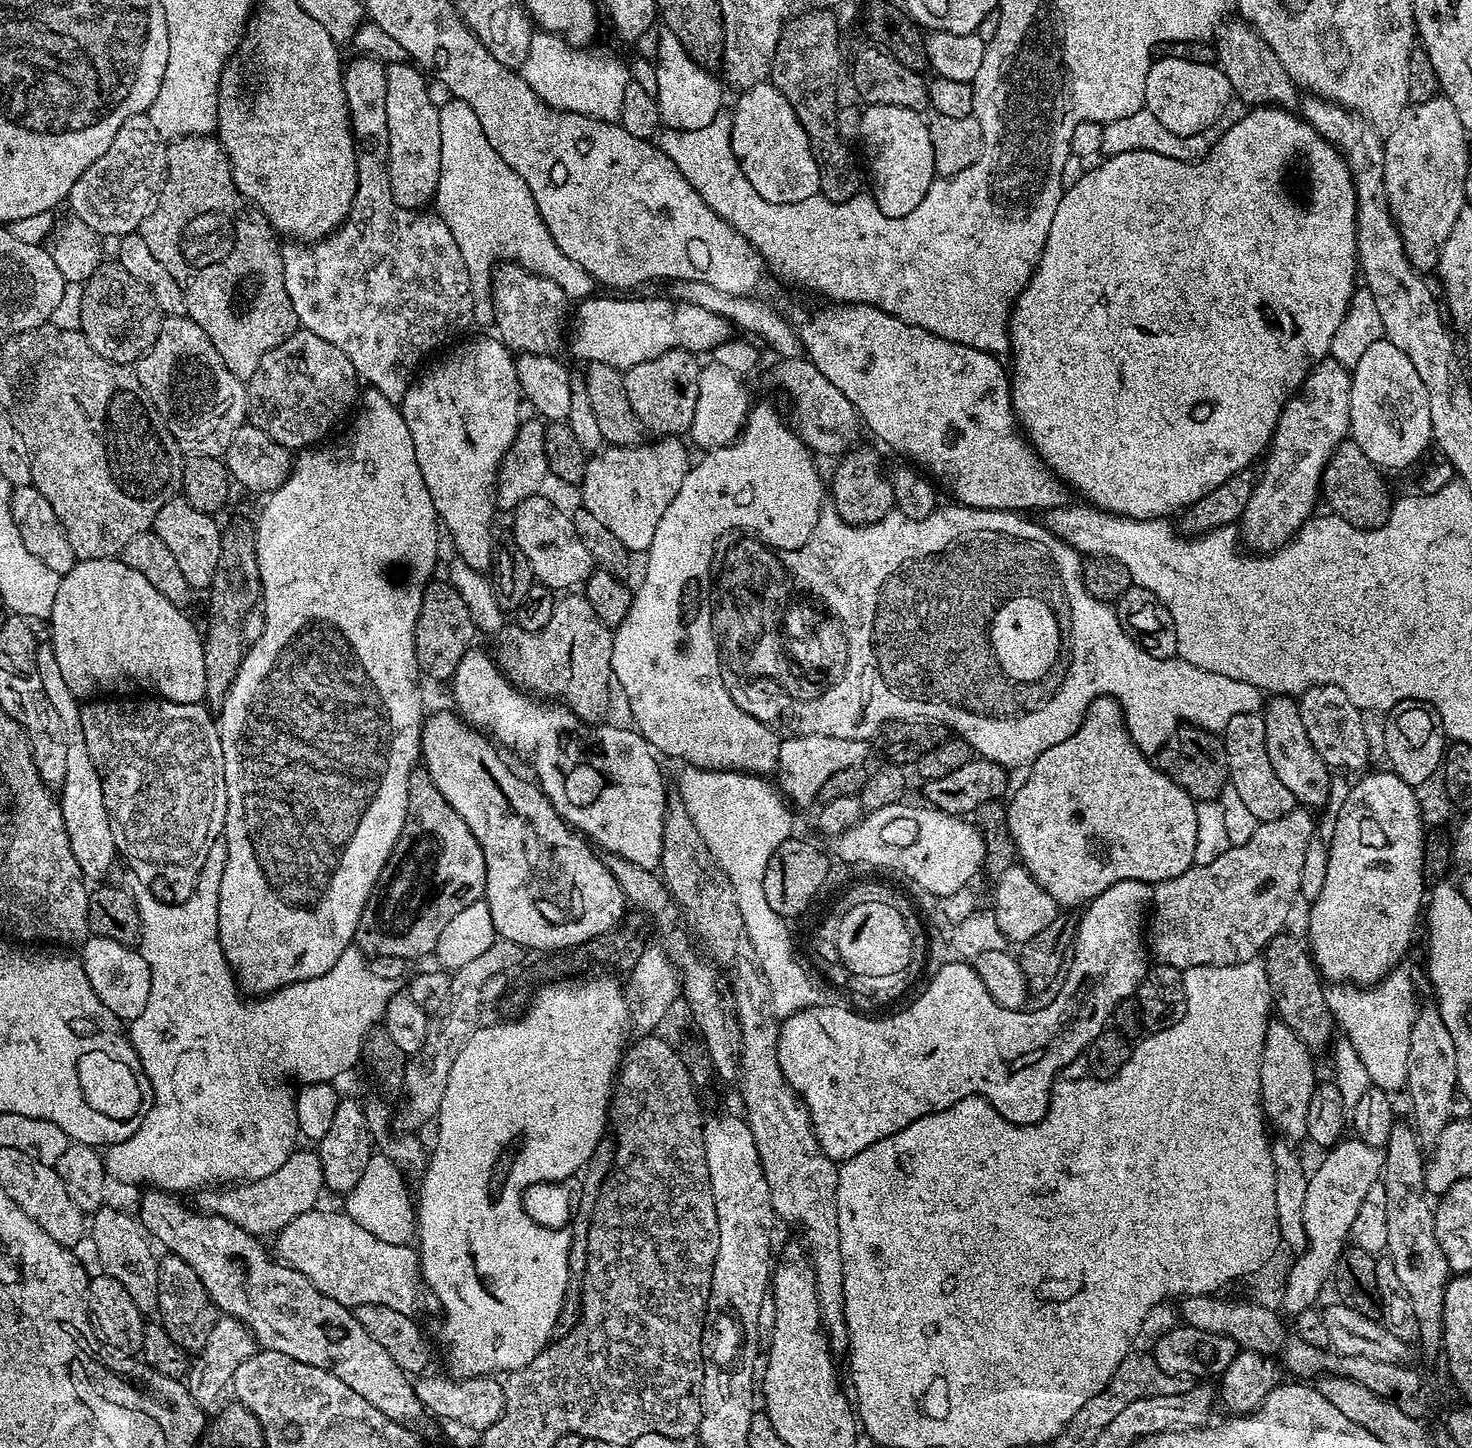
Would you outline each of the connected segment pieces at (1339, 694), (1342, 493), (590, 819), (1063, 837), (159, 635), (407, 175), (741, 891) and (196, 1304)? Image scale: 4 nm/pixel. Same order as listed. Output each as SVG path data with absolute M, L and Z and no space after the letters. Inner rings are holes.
M1315 684L1312 688L1305 688L1303 692L1299 693L1298 703L1300 706L1300 713L1302 714L1302 724L1306 726L1306 734L1310 738L1310 742L1314 746L1314 750L1318 750L1318 754L1322 758L1322 762L1328 764L1329 769L1332 770L1344 770L1340 768L1349 768L1350 771L1359 773L1361 770L1367 769L1368 764L1368 728L1364 725L1364 719L1366 719L1365 713L1358 706L1354 706L1354 702L1350 702L1350 698L1346 698L1346 694L1343 690L1338 690L1338 686L1333 684Z
M1350 438L1341 442L1332 453L1328 464L1324 468L1322 481L1322 496L1335 515L1356 528L1380 528L1388 521L1388 514L1392 511L1394 496L1388 493L1384 485L1385 473L1376 467L1366 454L1362 454L1362 446Z
M469 650L465 654L451 678L455 711L473 728L487 730L501 745L516 744L518 751L528 755L536 771L535 783L544 791L544 797L554 806L556 813L573 830L594 842L597 849L605 848L605 853L626 858L626 862L634 862L634 866L642 866L642 870L647 872L656 872L660 866L662 826L670 792L664 789L664 778L652 745L631 727L619 728L609 722L601 723L599 727L589 726L563 704L545 702L521 692L509 682L489 653L487 656L476 651Z
M1099 696L1094 702L1088 704L1084 712L1084 720L1078 726L1078 730L1066 742L1058 742L1058 746L1050 746L1040 757L1027 769L1028 777L1020 784L1016 793L1011 793L1012 801L1007 801L1008 829L1014 838L1016 855L1019 863L1024 865L1031 876L1054 898L1057 905L1072 910L1079 906L1087 905L1102 890L1114 886L1114 882L1123 880L1137 880L1146 882L1153 886L1160 884L1163 880L1178 878L1194 864L1194 842L1198 838L1198 814L1196 813L1197 801L1188 795L1188 791L1180 784L1176 784L1164 772L1156 767L1155 763L1145 753L1138 750L1138 746L1130 738L1128 729L1124 727L1124 711L1120 704L1112 696Z
M112 557L110 559L86 559L76 562L74 567L61 577L58 591L55 595L54 608L48 617L48 623L52 628L50 643L54 650L59 668L61 668L62 678L66 681L66 686L80 700L90 700L93 698L122 698L145 694L166 701L178 702L179 705L199 704L206 698L206 666L203 635L190 622L188 615L168 598L163 597L154 586L138 570L133 570L126 566L123 559Z
M411 62L389 64L384 73L390 190L404 208L420 210L433 203L442 170L440 110L428 93L425 73L417 65Z
M684 766L681 769L678 794L690 813L698 834L702 834L702 842L706 842L706 850L714 854L714 862L722 866L722 870L730 878L730 886L734 886L734 898L742 913L746 934L750 934L750 942L754 942L754 954L758 954L758 962L768 983L773 1016L783 1018L809 1008L811 1004L817 1003L816 988L812 985L811 978L804 973L804 968L792 949L792 936L788 933L789 921L779 916L770 907L770 902L766 902L766 890L762 887L762 878L766 874L766 866L770 866L770 858L776 853L778 846L782 846L782 842L793 835L791 810L784 805L775 786L764 781L767 779L763 775L750 772L715 772L702 766Z
M171 1254L161 1255L158 1260L158 1302L156 1303L159 1323L164 1325L166 1334L182 1346L182 1350L195 1354L206 1346L206 1338L210 1338L210 1330L214 1330L218 1319L216 1303L206 1294L206 1286L202 1286L202 1278L194 1274L194 1266L182 1262L182 1258Z

